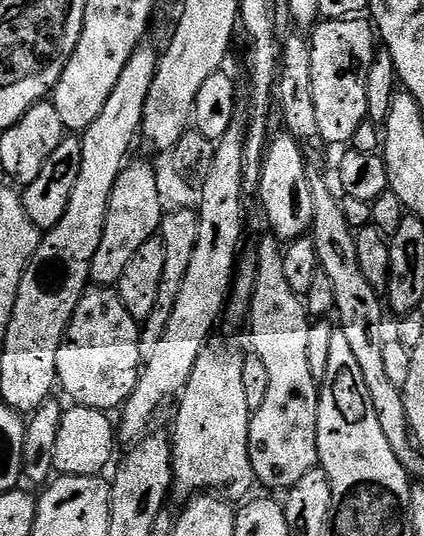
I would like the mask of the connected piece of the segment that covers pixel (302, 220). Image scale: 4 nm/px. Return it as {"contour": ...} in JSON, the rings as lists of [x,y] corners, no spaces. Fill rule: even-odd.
{"contour":[[[281,132],[280,135],[273,137],[268,142],[264,151],[264,160],[260,163],[260,193],[258,201],[264,209],[264,214],[268,217],[268,226],[273,235],[281,243],[287,244],[293,242],[295,238],[303,238],[312,229],[312,221],[314,220],[314,196],[310,192],[310,184],[308,183],[309,163],[304,163],[304,154],[301,143],[297,142],[291,134]]]}

